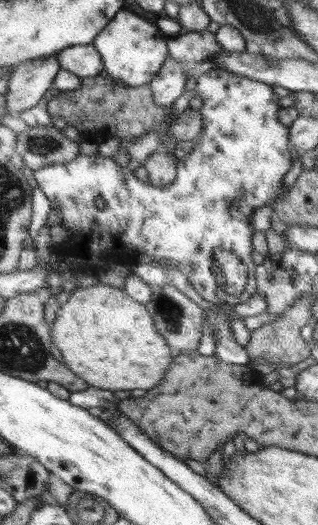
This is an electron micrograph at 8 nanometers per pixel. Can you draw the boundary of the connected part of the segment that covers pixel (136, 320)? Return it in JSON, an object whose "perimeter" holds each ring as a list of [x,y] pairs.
{"perimeter":[[[99,282],[94,286],[76,288],[52,321],[50,336],[53,345],[61,351],[65,365],[90,386],[119,390],[151,389],[163,379],[171,360],[171,347],[155,329],[153,318],[143,304],[132,299],[123,290]]]}

